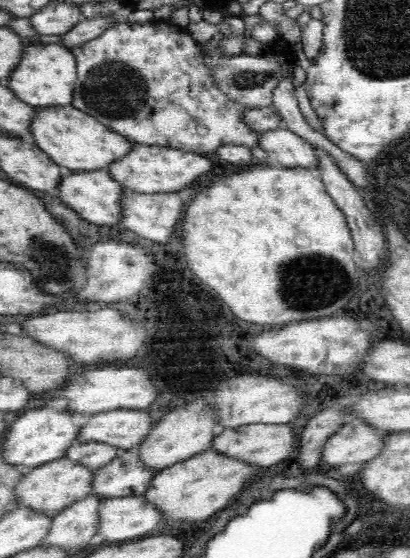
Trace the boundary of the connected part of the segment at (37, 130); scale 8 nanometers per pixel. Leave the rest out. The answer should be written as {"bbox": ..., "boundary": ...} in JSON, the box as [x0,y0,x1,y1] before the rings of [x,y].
{"bbox":[32,105,135,172],"boundary":[[[74,105],[37,108],[33,121],[32,131],[37,145],[44,149],[46,154],[50,154],[56,164],[66,166],[74,172],[110,170],[116,161],[130,156],[135,145],[128,137],[104,125],[91,114],[78,110]]]}

